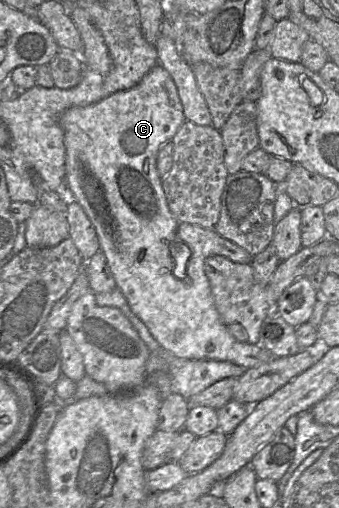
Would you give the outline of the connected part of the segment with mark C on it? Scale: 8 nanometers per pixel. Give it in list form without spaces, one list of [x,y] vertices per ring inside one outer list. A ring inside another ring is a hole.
[[[160,65],[154,66],[134,87],[115,92],[108,97],[84,107],[72,107],[65,110],[60,118],[59,124],[64,132],[64,145],[66,150],[65,158],[65,186],[68,196],[77,201],[87,217],[90,219],[100,244],[100,251],[105,255],[107,264],[114,277],[116,287],[121,291],[127,300],[131,311],[145,324],[153,338],[160,344],[163,350],[178,358],[189,360],[215,360],[231,362],[245,369],[257,367],[273,356],[263,349],[260,345],[238,342],[227,330],[226,325],[222,322],[218,311],[216,310],[209,280],[204,271],[205,260],[210,256],[220,255],[228,258],[235,263],[250,264],[253,258],[245,249],[237,246],[235,243],[223,238],[214,229],[203,228],[198,225],[184,223],[177,220],[170,212],[167,205],[166,197],[161,184],[161,177],[156,168],[156,159],[158,152],[163,144],[171,141],[180,126],[185,121],[183,107],[178,96],[177,88],[170,74]],[[186,249],[189,251],[189,260],[186,265],[184,277],[174,274],[174,263],[172,251],[178,251],[178,256],[184,254]]]

